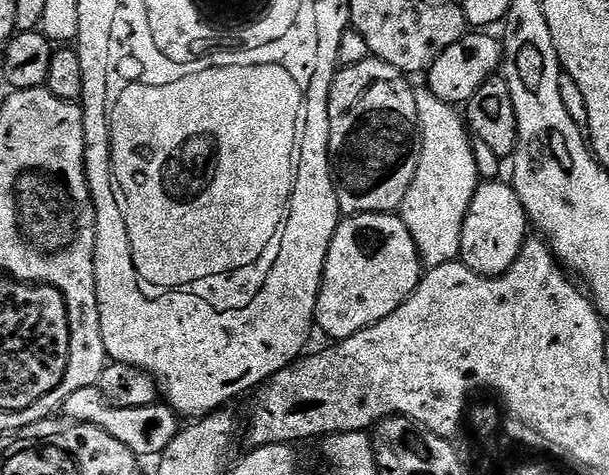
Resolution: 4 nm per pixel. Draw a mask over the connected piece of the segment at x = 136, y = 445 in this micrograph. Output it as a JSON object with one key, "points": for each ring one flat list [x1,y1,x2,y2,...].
{"points":[[96,385,83,387,72,393,67,399,63,413,68,420,78,421,80,425,94,425,107,431,107,435,119,439,119,443,123,443,123,447,127,447,127,451,131,451,139,459,160,458,165,448,183,428,182,418,169,405,158,403,147,407,115,407]]}

